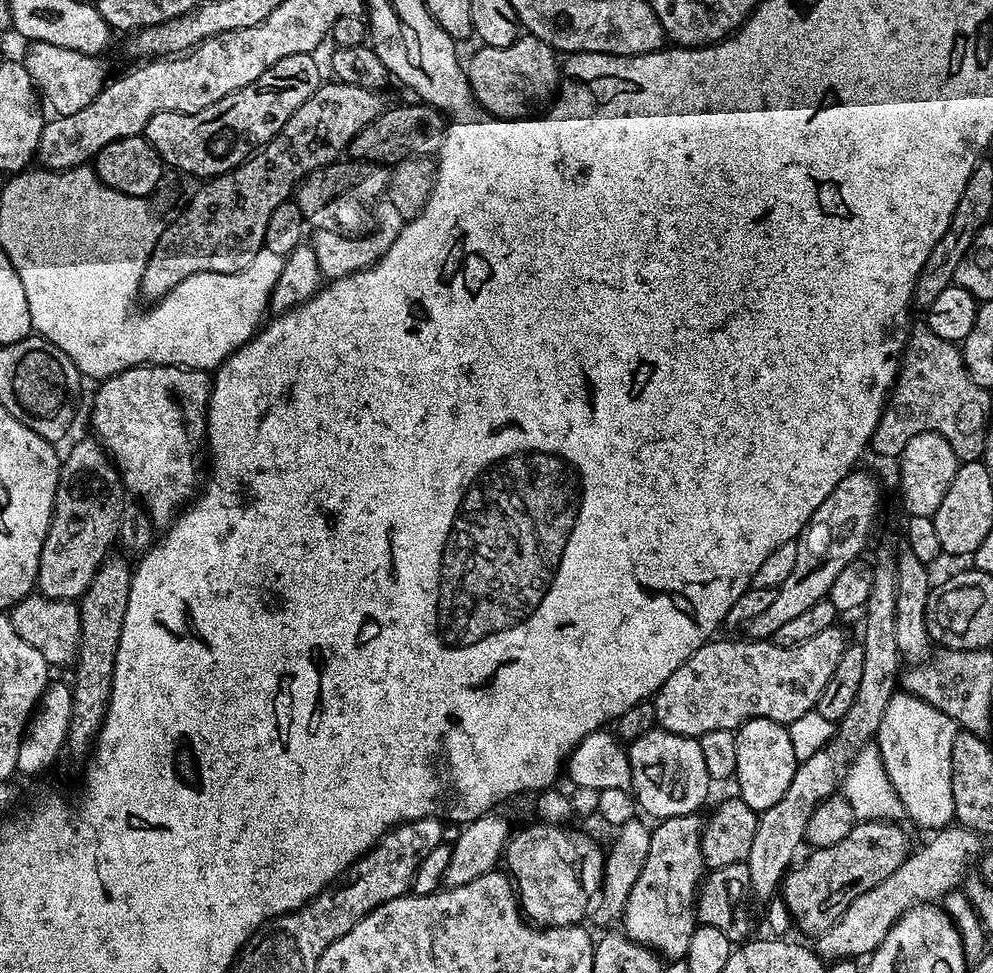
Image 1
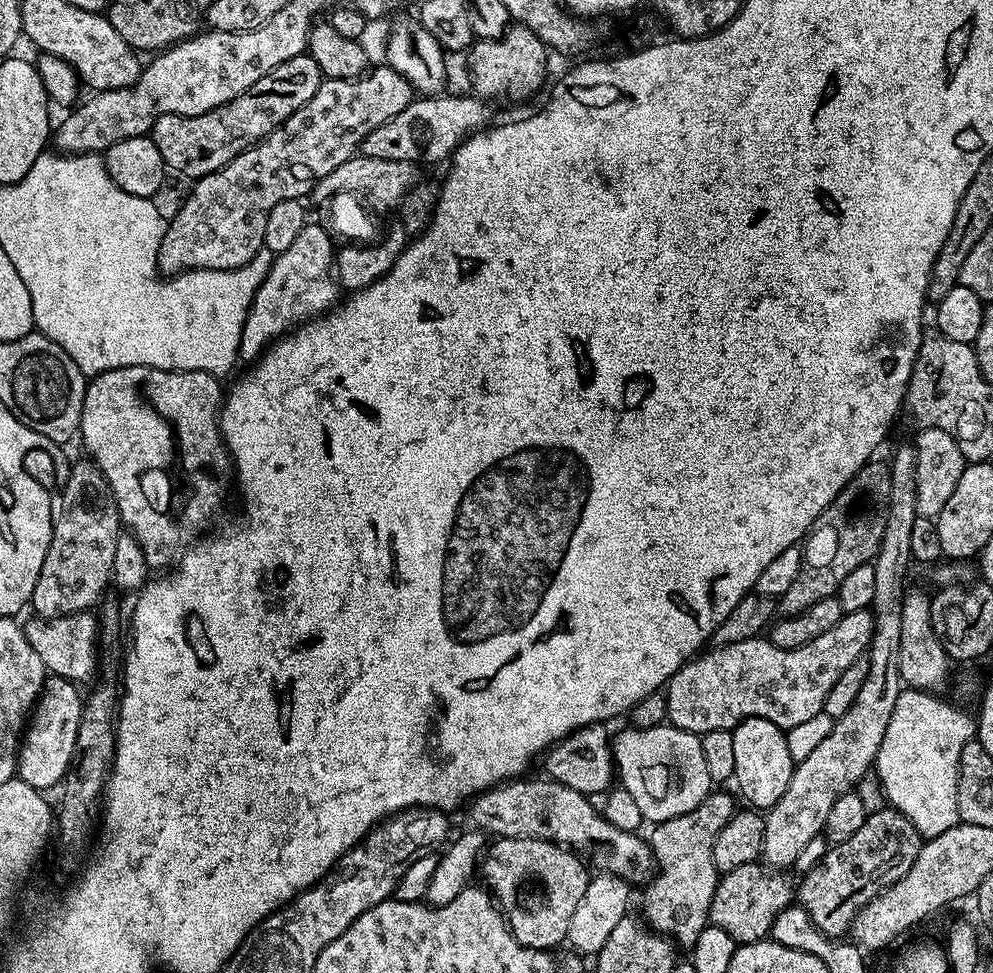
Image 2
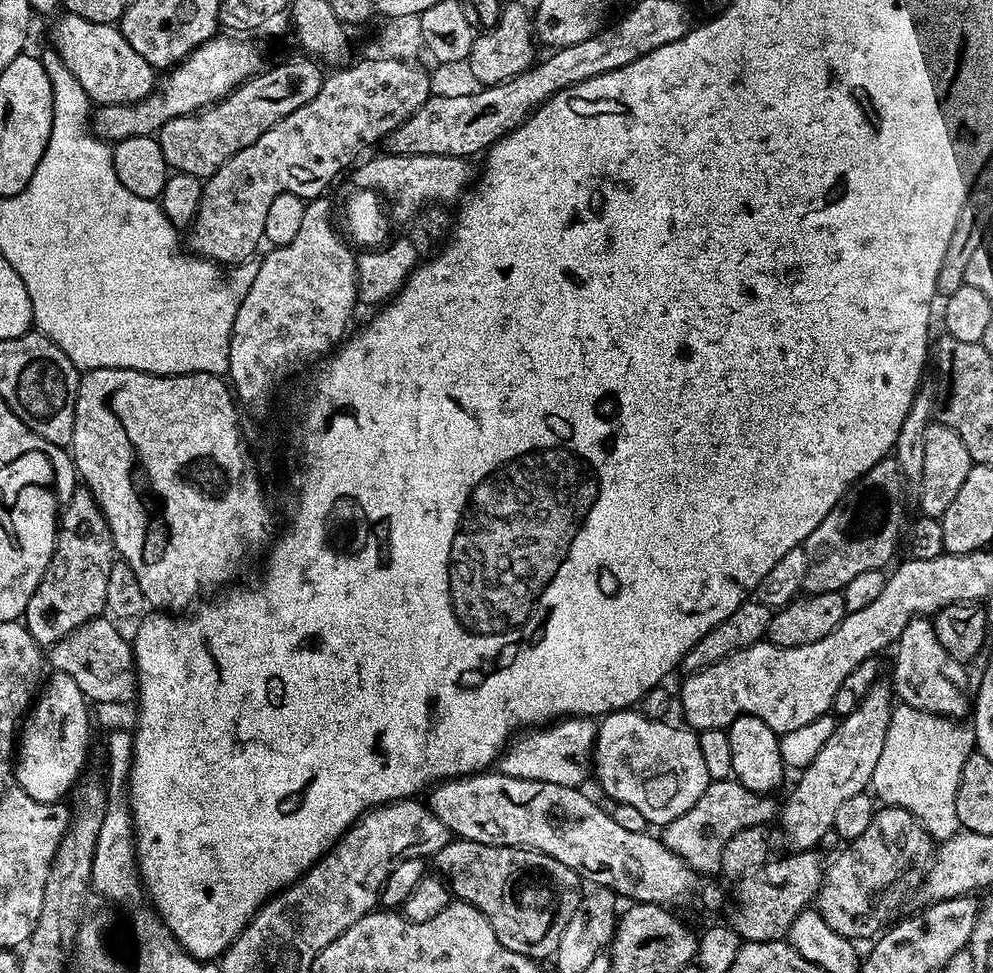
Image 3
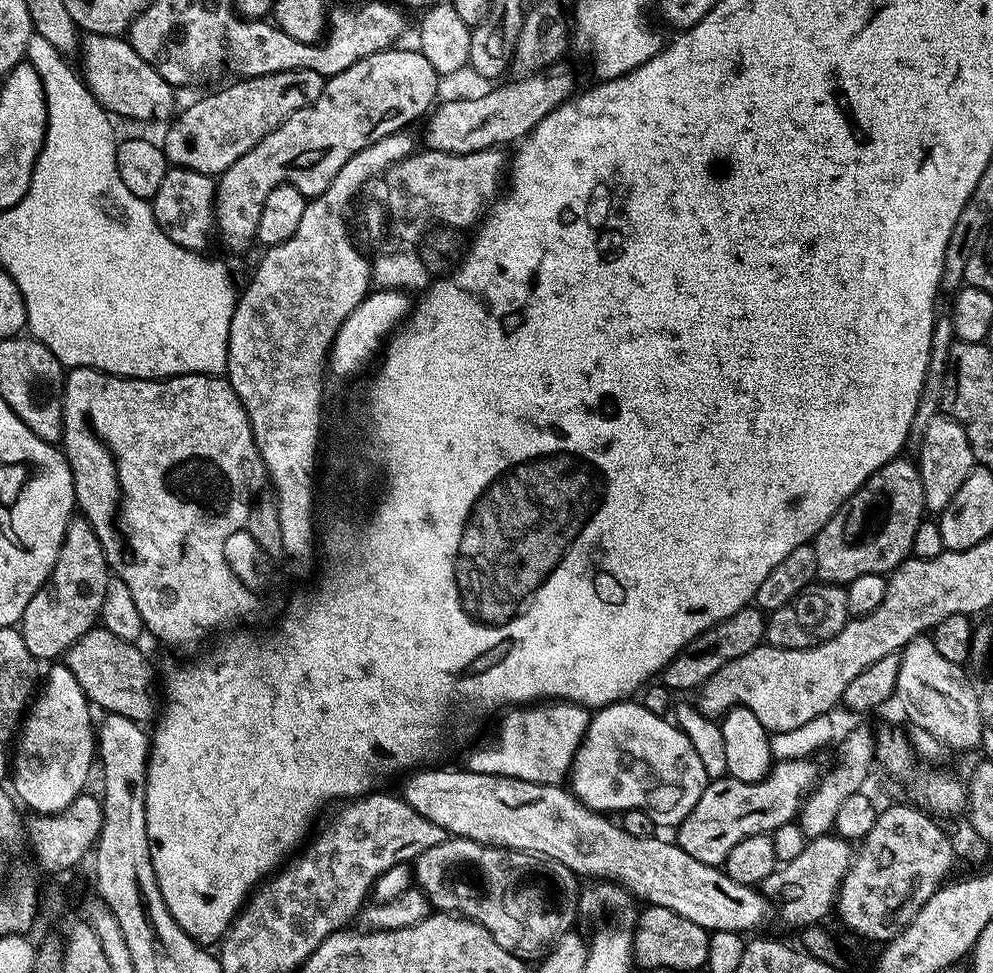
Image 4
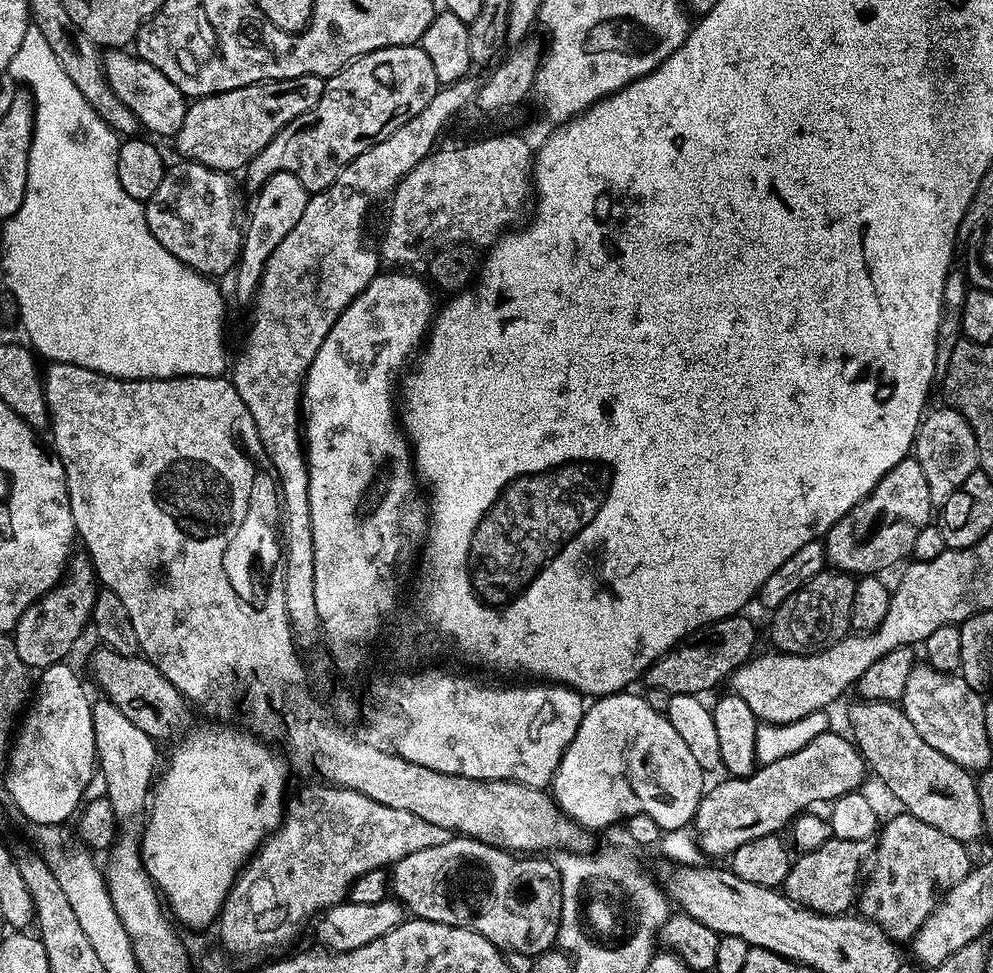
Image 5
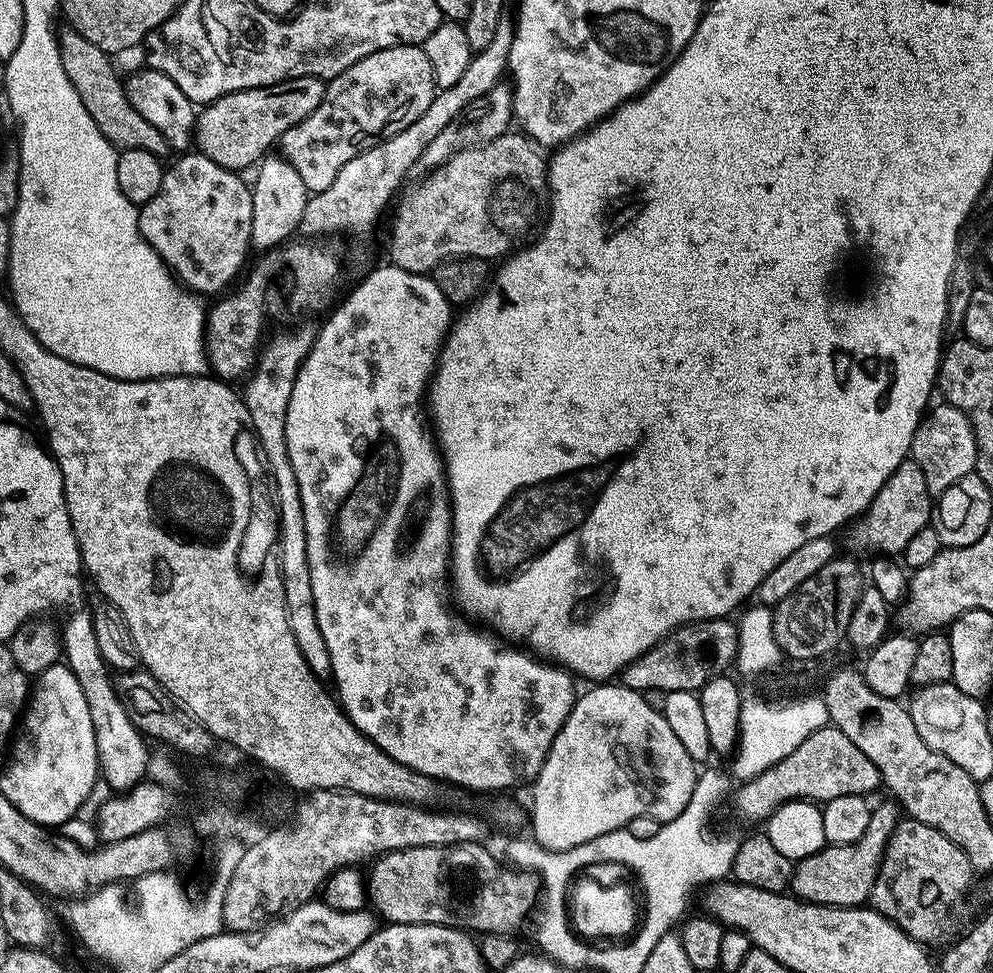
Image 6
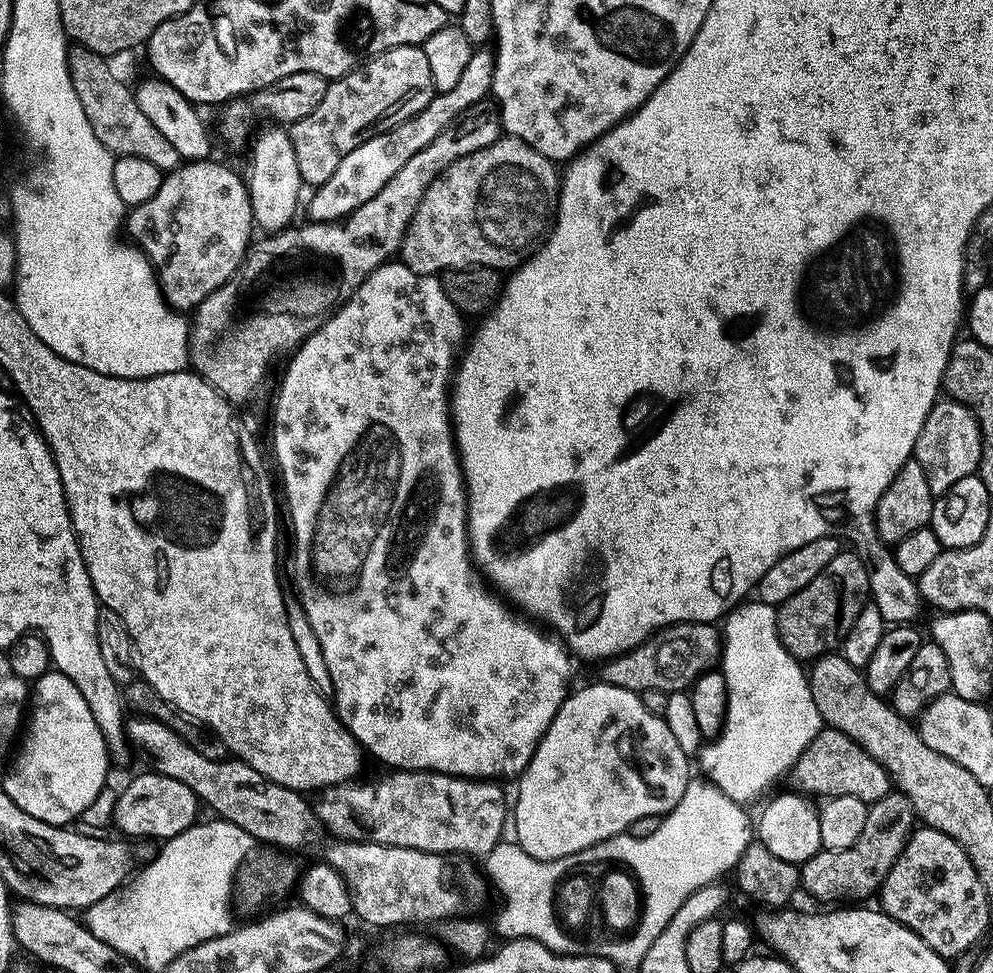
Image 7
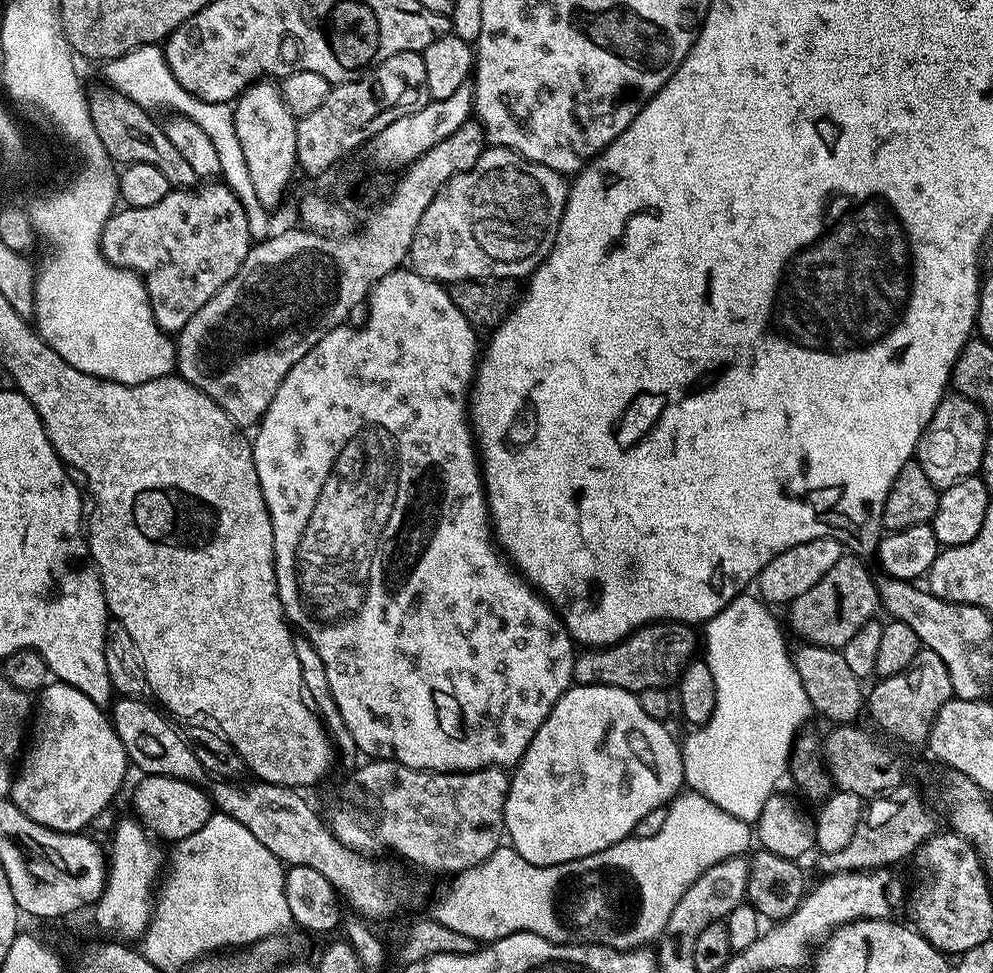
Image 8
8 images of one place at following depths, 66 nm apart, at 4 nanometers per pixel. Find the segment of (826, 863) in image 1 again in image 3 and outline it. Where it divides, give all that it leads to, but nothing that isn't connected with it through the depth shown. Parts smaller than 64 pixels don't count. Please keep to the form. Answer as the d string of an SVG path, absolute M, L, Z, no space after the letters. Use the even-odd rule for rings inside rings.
M884 806L876 811L863 834L847 841L843 847L833 858L832 865L829 863L825 867L824 880L820 883L820 892L814 904L830 930L838 930L838 934L853 942L871 941L897 919L896 911L903 906L904 899L911 894L912 888L919 889L923 885L924 876L932 865L934 841L907 810Z

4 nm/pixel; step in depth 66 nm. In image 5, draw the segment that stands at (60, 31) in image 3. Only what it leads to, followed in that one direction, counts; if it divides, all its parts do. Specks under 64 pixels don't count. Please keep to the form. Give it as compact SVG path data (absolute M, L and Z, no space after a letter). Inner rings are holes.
M112 50L104 56L104 72L108 76L110 90L114 90L114 94L126 106L130 106L130 110L134 110L138 122L145 129L149 128L153 137L172 138L182 130L182 120L186 118L189 101L178 90L178 86L174 86L174 82L170 82L170 78L162 74L162 70L150 66L150 62L140 59L131 51Z

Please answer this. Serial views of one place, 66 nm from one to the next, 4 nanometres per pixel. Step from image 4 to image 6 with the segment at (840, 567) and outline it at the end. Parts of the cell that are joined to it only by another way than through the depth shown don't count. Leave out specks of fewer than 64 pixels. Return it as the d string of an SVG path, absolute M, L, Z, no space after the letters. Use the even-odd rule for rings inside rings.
M905 462L888 477L888 481L878 490L878 494L859 517L855 525L860 540L868 548L881 548L888 558L903 554L910 538L929 527L934 516L934 496L928 493L925 469L915 462ZM925 476L925 477L924 477ZM860 524L860 525L859 525ZM896 552L896 553L895 553Z

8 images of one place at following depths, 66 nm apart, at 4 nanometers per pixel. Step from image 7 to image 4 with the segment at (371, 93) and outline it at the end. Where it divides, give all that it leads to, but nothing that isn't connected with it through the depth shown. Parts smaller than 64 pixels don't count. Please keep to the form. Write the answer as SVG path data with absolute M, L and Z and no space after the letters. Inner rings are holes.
M393 46L384 52L370 54L354 66L342 70L342 74L327 77L324 81L322 94L313 104L308 104L302 110L290 114L278 127L254 150L246 150L234 166L221 172L216 180L216 223L218 225L218 240L221 240L232 252L244 252L256 240L258 218L262 218L262 206L266 206L266 198L270 190L283 184L294 186L306 198L322 194L330 182L334 182L334 174L358 154L358 150L366 150L378 138L386 138L395 132L403 132L420 115L423 117L437 103L436 91L442 83L441 77L426 62L426 58L419 52L408 48Z

